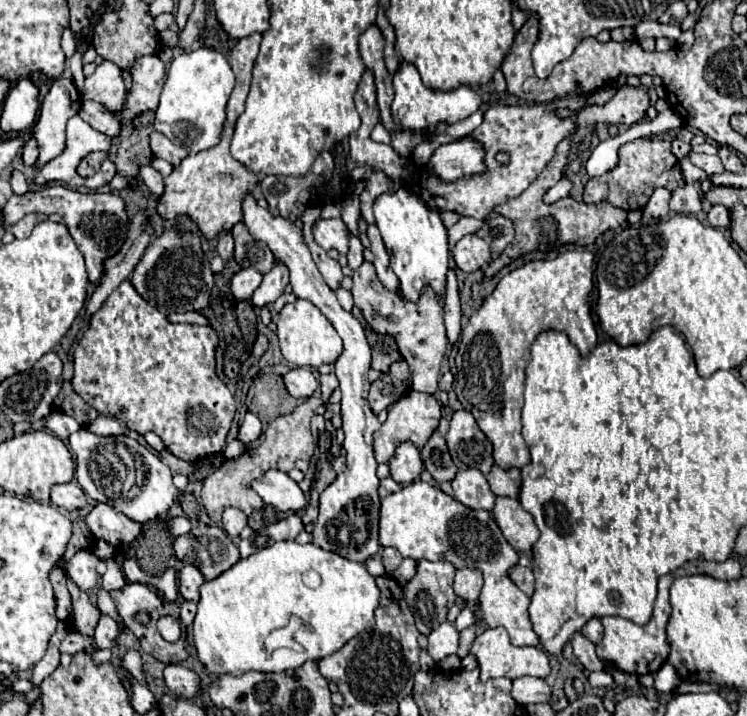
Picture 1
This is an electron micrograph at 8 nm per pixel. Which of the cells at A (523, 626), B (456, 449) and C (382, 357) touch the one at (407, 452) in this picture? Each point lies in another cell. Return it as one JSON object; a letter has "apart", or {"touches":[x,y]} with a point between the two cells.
{"A":{"touches":[410,482]},"B":"apart","C":"apart"}

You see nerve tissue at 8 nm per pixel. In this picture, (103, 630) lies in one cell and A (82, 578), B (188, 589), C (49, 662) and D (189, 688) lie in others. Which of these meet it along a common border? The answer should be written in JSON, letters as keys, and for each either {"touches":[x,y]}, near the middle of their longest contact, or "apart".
{"A":"apart","B":"apart","C":"apart","D":"apart"}

